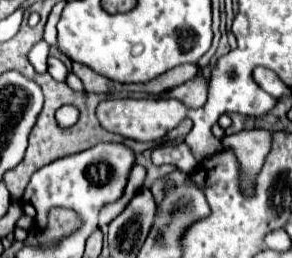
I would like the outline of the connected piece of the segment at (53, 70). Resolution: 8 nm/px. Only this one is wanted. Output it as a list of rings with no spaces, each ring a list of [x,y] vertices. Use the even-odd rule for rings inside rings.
[[[51,56],[49,58],[49,70],[47,70],[55,80],[59,80],[59,82],[63,82],[65,78],[67,78],[67,66],[59,60],[59,58],[55,58],[55,56]]]

